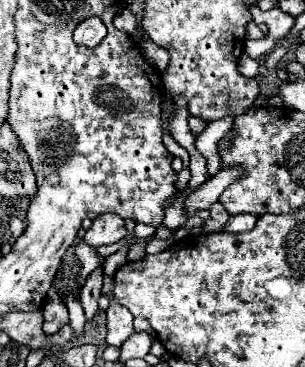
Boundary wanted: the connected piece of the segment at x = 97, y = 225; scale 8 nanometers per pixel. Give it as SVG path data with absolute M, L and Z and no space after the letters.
M98 214L92 220L90 230L86 230L84 240L92 246L104 246L104 244L114 244L120 238L126 236L126 228L124 228L124 220L116 214Z

